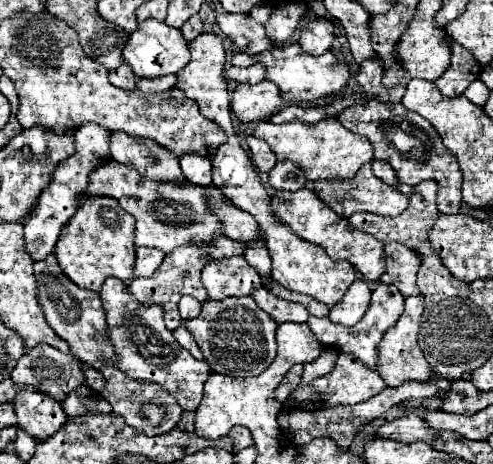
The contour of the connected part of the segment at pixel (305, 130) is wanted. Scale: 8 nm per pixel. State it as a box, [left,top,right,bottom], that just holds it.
[253,118,373,180]

